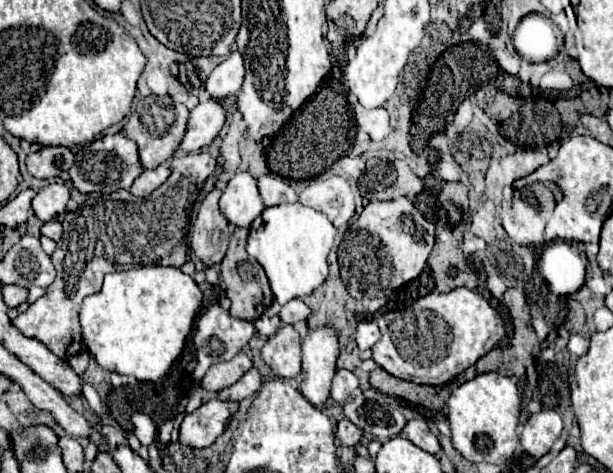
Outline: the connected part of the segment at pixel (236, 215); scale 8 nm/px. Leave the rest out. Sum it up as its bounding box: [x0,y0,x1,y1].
[220,171,266,227]

